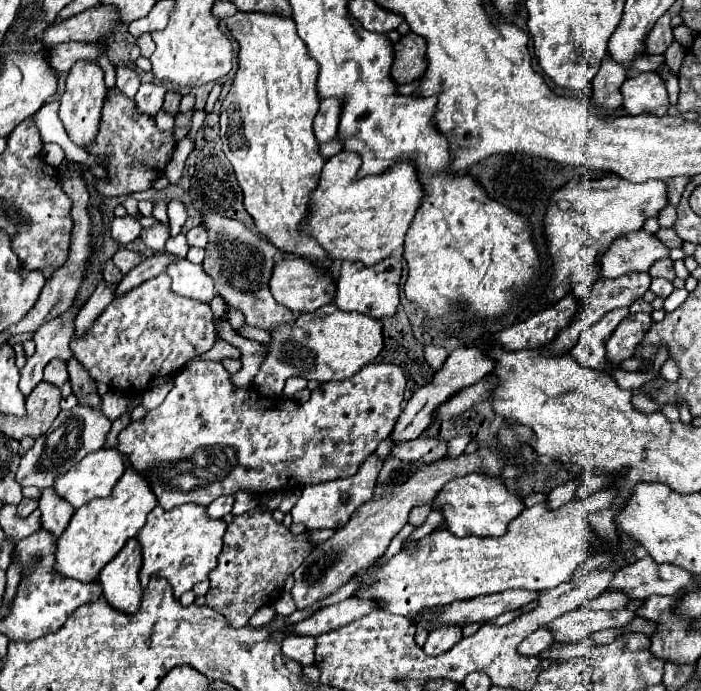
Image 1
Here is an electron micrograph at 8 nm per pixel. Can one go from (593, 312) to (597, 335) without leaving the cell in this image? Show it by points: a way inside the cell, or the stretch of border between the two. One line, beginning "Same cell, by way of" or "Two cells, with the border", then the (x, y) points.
Two cells, with the border (568, 354), (587, 327), (592, 327), (606, 314), (613, 311), (613, 309), (629, 308)

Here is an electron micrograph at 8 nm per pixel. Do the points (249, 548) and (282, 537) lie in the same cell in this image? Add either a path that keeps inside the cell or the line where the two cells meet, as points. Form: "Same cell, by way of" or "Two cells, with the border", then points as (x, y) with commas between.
Same cell, by way of (265, 544)

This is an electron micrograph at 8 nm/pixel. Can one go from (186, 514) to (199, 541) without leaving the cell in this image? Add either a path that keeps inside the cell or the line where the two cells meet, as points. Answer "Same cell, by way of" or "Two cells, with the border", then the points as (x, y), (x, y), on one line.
Same cell, by way of (194, 534)

